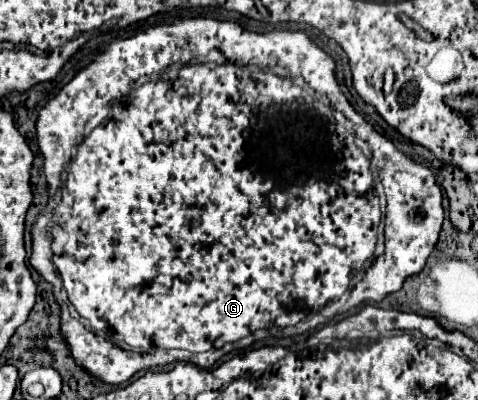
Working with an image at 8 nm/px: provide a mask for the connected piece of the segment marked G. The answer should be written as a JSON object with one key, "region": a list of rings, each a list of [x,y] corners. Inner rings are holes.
{"region":[[[200,16],[200,18],[182,18],[172,24],[155,25],[147,29],[146,32],[137,33],[132,38],[112,41],[108,48],[104,48],[104,52],[98,54],[98,58],[92,64],[82,68],[42,108],[42,112],[38,116],[38,122],[36,122],[36,136],[38,136],[40,152],[44,154],[44,174],[46,174],[46,180],[48,180],[48,186],[50,186],[50,196],[54,196],[60,190],[62,176],[64,176],[66,168],[68,168],[68,180],[62,186],[62,202],[58,204],[58,208],[56,208],[56,212],[52,216],[52,236],[50,236],[48,210],[44,214],[40,214],[36,224],[34,224],[30,264],[44,276],[44,280],[48,280],[54,286],[54,296],[61,308],[61,332],[64,334],[66,342],[70,344],[70,352],[72,352],[74,360],[80,362],[80,366],[84,366],[92,376],[96,376],[96,378],[100,378],[100,380],[104,380],[108,384],[126,382],[132,374],[148,368],[148,364],[172,362],[170,354],[166,356],[164,350],[162,350],[162,354],[154,354],[154,356],[146,354],[146,352],[154,352],[156,348],[182,348],[182,350],[190,350],[190,352],[204,352],[204,354],[192,354],[194,360],[190,360],[190,362],[194,362],[194,364],[198,364],[202,368],[208,368],[218,358],[222,358],[222,350],[214,350],[214,348],[222,348],[226,342],[236,342],[236,340],[256,332],[258,328],[266,328],[270,324],[272,326],[280,326],[280,328],[294,326],[308,312],[316,312],[322,306],[326,306],[328,302],[338,300],[346,292],[352,276],[374,254],[376,230],[378,230],[378,224],[380,224],[380,206],[378,206],[378,196],[376,196],[376,192],[372,188],[372,176],[370,176],[370,170],[368,170],[370,164],[368,164],[368,158],[354,144],[354,135],[355,140],[360,139],[370,146],[373,158],[380,157],[380,160],[386,162],[386,180],[384,180],[386,182],[384,184],[386,186],[386,202],[388,202],[386,216],[384,216],[384,244],[386,244],[386,250],[364,272],[364,278],[352,290],[348,290],[348,294],[344,298],[344,304],[342,304],[344,310],[360,306],[362,302],[380,302],[386,294],[400,290],[408,276],[418,274],[424,268],[426,258],[430,256],[434,244],[438,242],[438,234],[440,234],[440,228],[442,228],[442,222],[444,222],[442,192],[436,186],[436,180],[434,180],[432,172],[426,166],[420,166],[420,164],[412,162],[408,156],[404,156],[402,152],[398,152],[386,138],[382,138],[368,122],[364,122],[354,112],[354,108],[348,104],[346,96],[338,90],[338,84],[336,84],[336,78],[334,78],[334,60],[322,48],[318,48],[304,32],[254,34],[254,32],[248,32],[248,30],[240,28],[233,21],[220,21],[211,17],[207,18],[207,16]],[[210,50],[220,50],[224,54],[224,58],[226,58],[226,64],[206,62],[206,64],[194,64],[194,66],[182,68],[182,70],[178,70],[176,74],[170,74],[170,76],[160,74],[168,66],[172,66],[174,62],[204,62],[204,58],[210,54]],[[154,72],[160,74],[160,76],[154,76],[144,86],[136,88],[132,92],[132,96],[128,96],[126,100],[116,102],[112,106],[112,112],[110,112],[110,102],[114,102],[114,98],[122,98],[124,96],[122,92],[128,92],[138,78],[152,76]],[[332,106],[336,110],[340,110],[354,124],[354,132],[348,126],[348,120],[344,120]],[[108,112],[110,112],[108,120],[102,122],[98,128],[94,128],[86,136],[86,124],[96,114],[104,114],[106,116]],[[78,144],[80,144],[78,156],[72,160],[72,148],[78,146]],[[68,298],[74,304],[74,308],[78,310],[78,314],[82,318],[90,320],[94,330],[106,332],[114,342],[126,342],[130,346],[130,350],[133,351],[132,354],[130,352],[128,354],[116,354],[116,348],[120,350],[120,346],[116,346],[104,334],[94,332],[86,320],[74,318],[69,312]]]}

